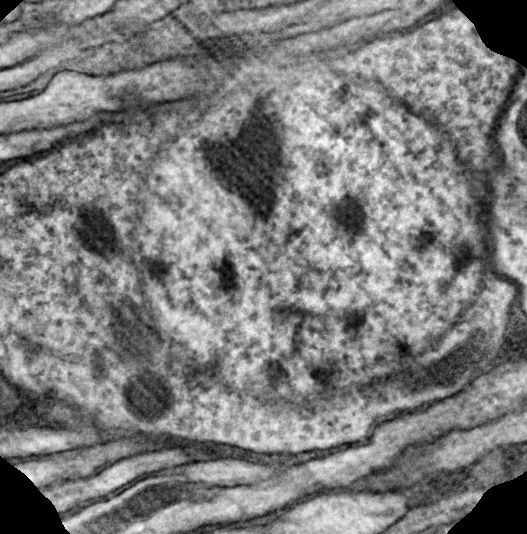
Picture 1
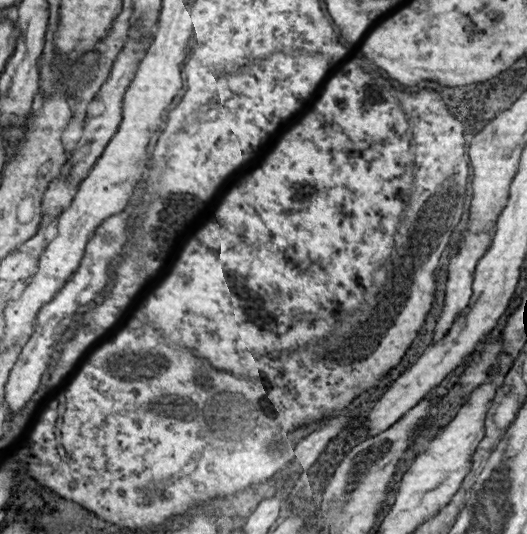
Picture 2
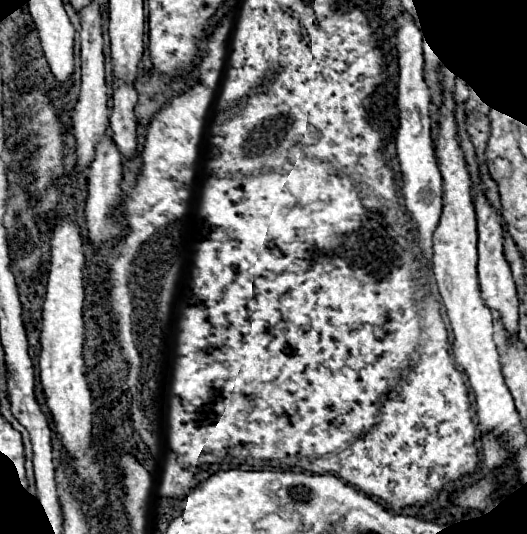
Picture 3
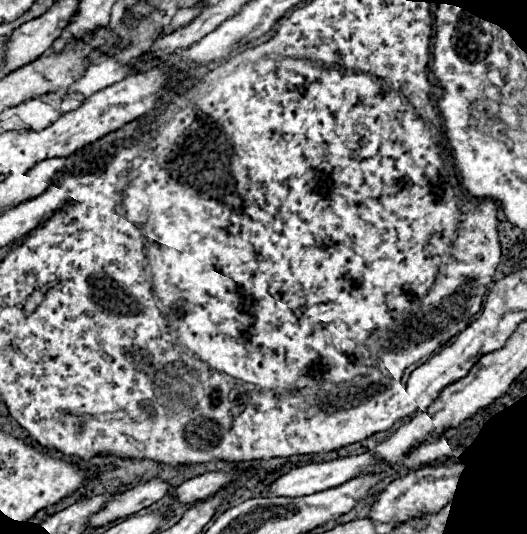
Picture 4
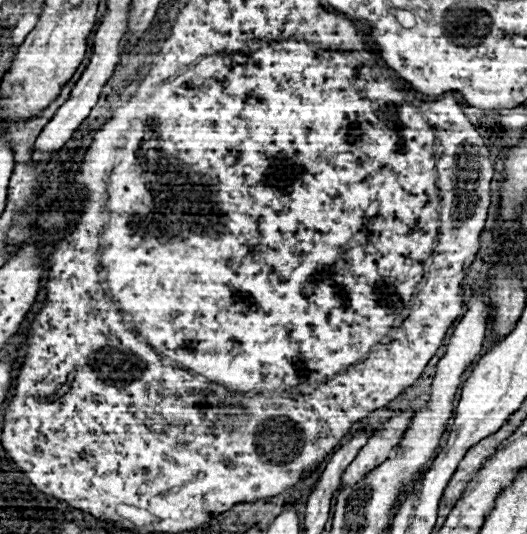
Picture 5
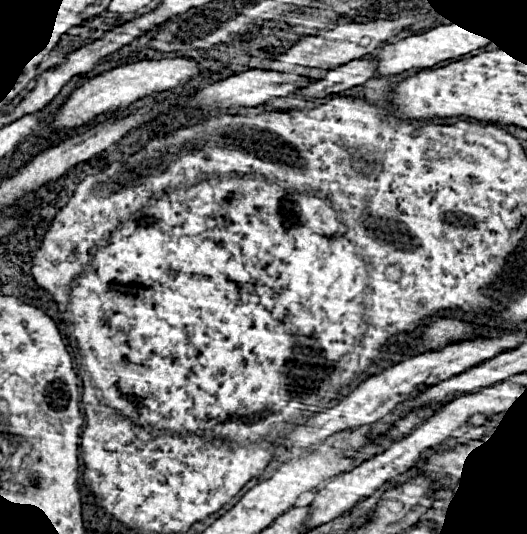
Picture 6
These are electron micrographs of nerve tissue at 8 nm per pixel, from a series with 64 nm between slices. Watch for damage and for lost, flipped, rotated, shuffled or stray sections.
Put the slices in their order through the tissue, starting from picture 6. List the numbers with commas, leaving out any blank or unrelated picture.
6, 3, 2, 4, 1, 5

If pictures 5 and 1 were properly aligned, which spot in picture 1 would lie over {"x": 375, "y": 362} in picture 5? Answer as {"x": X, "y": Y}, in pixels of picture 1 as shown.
{"x": 270, "y": 413}

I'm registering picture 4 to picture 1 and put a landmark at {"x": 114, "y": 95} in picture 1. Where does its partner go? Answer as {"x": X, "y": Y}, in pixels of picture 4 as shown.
{"x": 59, "y": 141}

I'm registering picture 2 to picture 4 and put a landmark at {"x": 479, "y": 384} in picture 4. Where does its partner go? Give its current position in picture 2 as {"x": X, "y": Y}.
{"x": 510, "y": 245}

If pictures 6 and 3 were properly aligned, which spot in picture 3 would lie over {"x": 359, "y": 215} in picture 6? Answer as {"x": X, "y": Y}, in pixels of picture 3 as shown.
{"x": 223, "y": 166}

